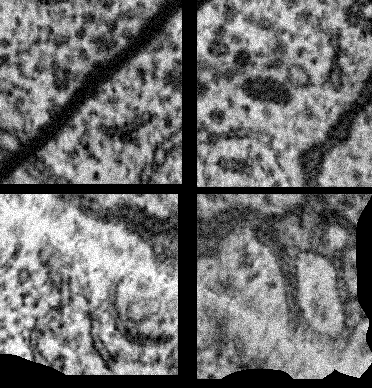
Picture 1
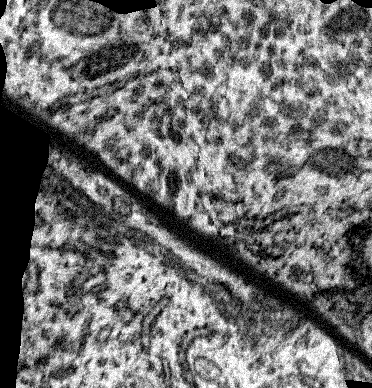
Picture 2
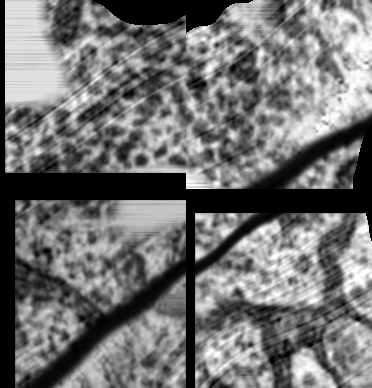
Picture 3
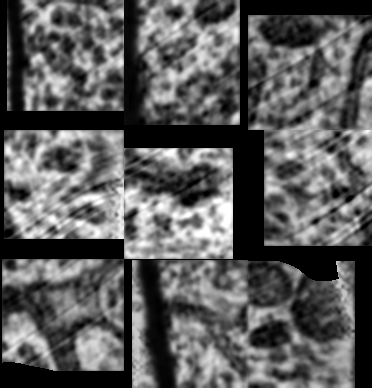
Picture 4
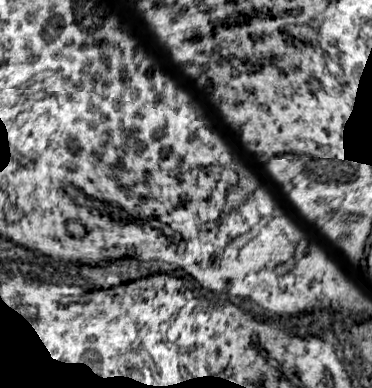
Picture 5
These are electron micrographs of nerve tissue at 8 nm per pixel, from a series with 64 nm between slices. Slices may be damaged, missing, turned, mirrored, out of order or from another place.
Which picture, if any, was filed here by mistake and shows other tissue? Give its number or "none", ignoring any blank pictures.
none

